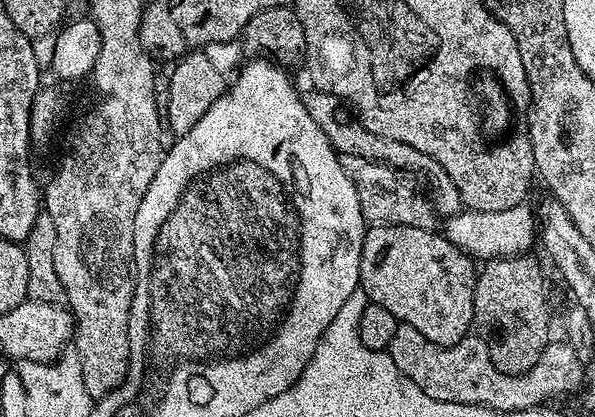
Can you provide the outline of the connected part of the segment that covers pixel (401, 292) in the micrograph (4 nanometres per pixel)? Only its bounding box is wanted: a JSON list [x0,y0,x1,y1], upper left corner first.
[360,226,475,346]

